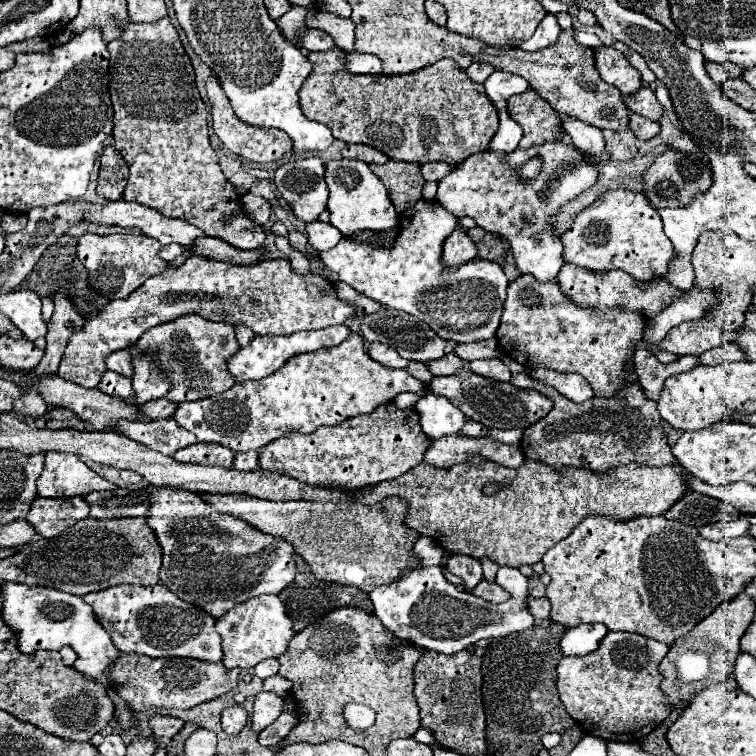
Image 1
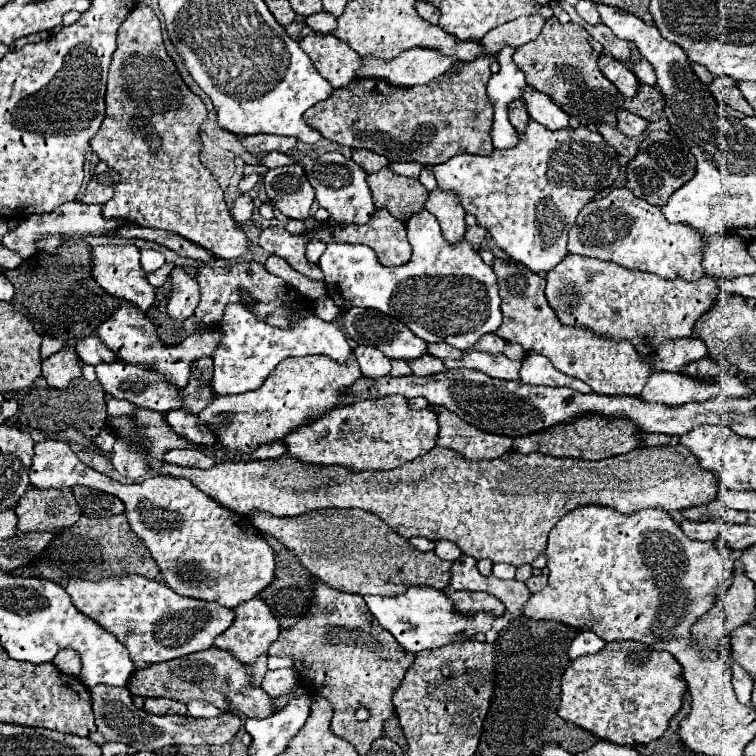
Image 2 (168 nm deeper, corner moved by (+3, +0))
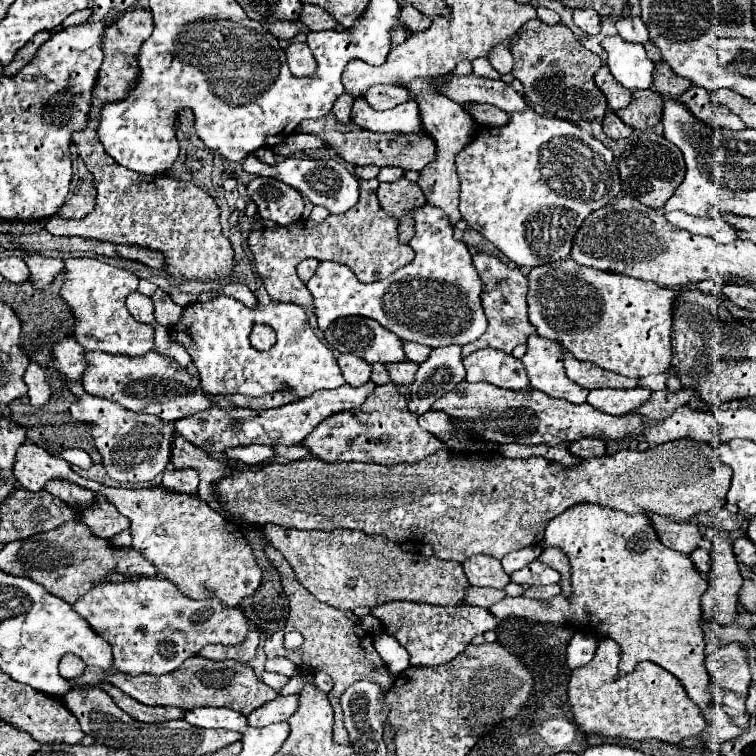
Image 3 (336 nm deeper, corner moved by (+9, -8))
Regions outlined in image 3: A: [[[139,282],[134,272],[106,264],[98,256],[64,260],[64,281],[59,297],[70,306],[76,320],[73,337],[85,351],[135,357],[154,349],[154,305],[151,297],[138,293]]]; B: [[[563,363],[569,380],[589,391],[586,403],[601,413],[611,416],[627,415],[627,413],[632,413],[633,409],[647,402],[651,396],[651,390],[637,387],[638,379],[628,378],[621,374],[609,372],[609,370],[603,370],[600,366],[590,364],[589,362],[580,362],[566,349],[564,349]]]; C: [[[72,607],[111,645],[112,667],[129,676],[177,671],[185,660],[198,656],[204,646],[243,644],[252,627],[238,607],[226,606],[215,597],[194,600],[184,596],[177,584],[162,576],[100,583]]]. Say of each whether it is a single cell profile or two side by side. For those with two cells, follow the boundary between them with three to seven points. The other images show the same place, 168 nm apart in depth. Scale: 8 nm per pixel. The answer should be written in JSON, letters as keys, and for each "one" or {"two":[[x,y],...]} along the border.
{"A":{"two":[[136,291],[131,292],[126,297],[125,306],[136,319],[152,326]]},"B":{"two":[[638,387],[626,389],[603,387],[593,388],[589,391]]},"C":"one"}

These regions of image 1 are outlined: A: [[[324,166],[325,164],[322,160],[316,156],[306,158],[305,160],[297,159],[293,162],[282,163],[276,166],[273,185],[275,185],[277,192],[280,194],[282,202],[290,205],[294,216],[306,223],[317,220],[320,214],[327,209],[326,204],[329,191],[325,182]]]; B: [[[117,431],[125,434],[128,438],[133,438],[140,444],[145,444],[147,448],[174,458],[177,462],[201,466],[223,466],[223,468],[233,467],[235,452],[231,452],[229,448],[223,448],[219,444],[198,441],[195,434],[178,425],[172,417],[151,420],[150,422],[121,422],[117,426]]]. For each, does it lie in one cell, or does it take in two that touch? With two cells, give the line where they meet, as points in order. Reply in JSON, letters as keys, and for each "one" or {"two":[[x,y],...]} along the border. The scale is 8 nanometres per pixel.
{"A":"one","B":{"two":[[198,441],[178,449],[170,456]]}}

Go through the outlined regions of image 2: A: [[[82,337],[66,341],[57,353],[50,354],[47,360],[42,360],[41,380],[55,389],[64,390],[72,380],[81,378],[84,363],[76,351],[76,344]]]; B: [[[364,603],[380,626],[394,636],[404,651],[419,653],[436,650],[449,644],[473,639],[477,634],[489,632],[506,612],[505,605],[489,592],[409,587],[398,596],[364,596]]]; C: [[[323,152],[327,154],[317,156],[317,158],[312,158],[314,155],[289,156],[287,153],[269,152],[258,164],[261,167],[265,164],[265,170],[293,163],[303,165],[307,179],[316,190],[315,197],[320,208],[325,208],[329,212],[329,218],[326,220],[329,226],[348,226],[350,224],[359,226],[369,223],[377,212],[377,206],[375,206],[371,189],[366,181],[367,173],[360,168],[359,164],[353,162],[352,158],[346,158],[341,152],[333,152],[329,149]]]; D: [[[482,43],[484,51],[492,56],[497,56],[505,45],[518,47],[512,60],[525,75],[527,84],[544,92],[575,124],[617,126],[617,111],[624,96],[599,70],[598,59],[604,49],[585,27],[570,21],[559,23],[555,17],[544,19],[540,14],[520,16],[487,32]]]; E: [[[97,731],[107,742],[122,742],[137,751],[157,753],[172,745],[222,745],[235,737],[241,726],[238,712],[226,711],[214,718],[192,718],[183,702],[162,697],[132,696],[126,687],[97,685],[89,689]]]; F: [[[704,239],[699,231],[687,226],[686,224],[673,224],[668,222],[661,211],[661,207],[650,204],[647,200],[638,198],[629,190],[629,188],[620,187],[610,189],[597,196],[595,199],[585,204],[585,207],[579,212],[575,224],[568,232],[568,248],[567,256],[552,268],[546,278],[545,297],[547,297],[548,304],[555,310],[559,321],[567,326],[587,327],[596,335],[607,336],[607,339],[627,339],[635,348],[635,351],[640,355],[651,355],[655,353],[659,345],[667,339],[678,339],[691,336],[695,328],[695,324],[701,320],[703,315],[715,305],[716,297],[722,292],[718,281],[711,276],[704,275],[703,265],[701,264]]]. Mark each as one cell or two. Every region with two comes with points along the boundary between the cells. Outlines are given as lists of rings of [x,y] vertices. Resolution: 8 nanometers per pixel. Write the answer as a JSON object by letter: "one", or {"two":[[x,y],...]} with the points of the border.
{"A":"one","B":{"two":[[446,591],[454,607],[463,614],[472,615],[486,610],[502,615]]},"C":"one","D":{"two":[[546,19],[541,26],[538,36],[518,47]]},"E":{"two":[[132,696],[132,702],[149,713],[187,715]]},"F":{"two":[[567,253],[611,261],[667,279],[679,277],[692,281],[703,276]]}}

